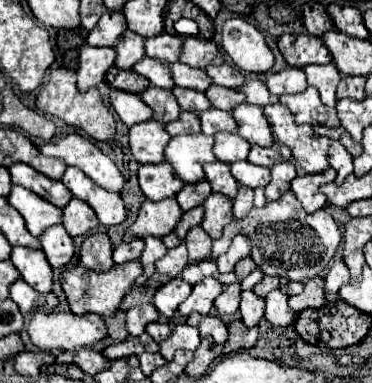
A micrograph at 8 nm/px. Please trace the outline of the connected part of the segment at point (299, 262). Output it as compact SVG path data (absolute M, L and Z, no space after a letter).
M284 191L278 201L268 201L262 209L252 207L252 211L238 221L230 221L224 227L220 239L212 243L210 259L218 259L230 247L230 239L238 233L252 239L252 259L266 273L276 277L288 277L290 281L304 283L310 277L320 275L328 263L334 259L334 253L340 245L342 233L326 209L316 213L306 213L292 191Z

